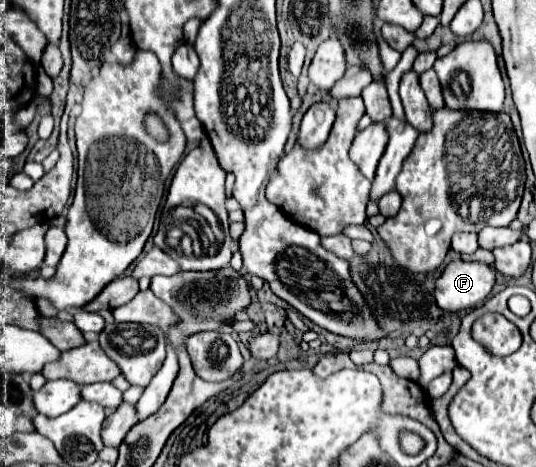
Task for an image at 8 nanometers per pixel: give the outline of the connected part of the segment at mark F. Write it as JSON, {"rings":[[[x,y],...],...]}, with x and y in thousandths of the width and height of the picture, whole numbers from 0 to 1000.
{"rings":[[[845,557],[812,604],[812,642],[834,668],[886,660],[924,608],[924,578],[897,561]]]}

